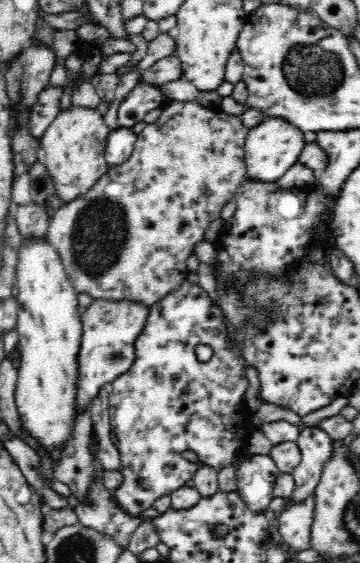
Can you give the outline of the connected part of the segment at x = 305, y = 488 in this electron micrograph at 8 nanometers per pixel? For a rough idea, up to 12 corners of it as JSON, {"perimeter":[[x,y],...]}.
{"perimeter":[[319,427],[299,433],[301,463],[291,498],[302,501],[332,459],[333,439]]}

